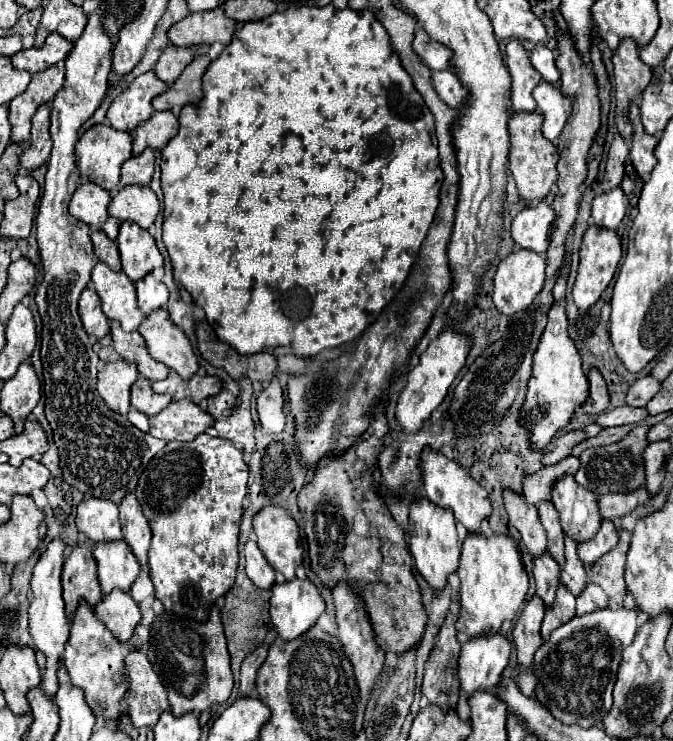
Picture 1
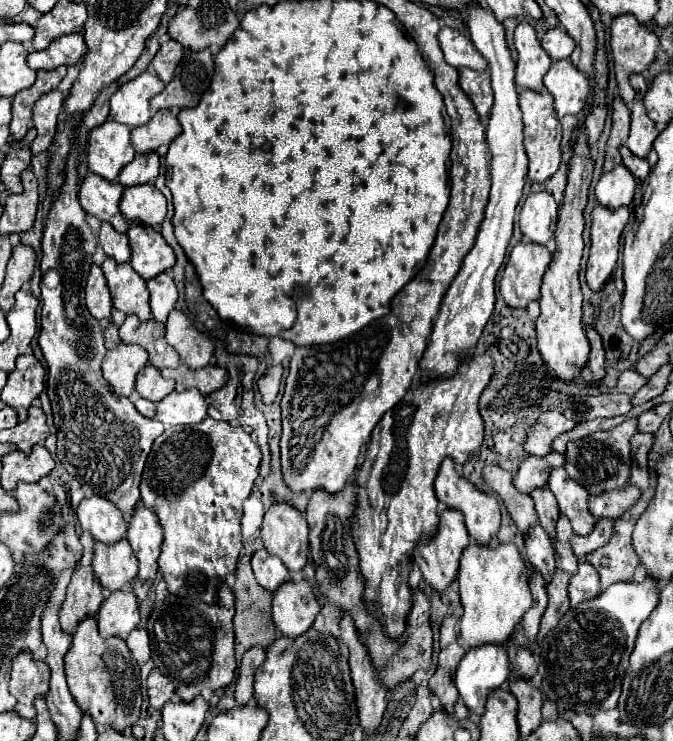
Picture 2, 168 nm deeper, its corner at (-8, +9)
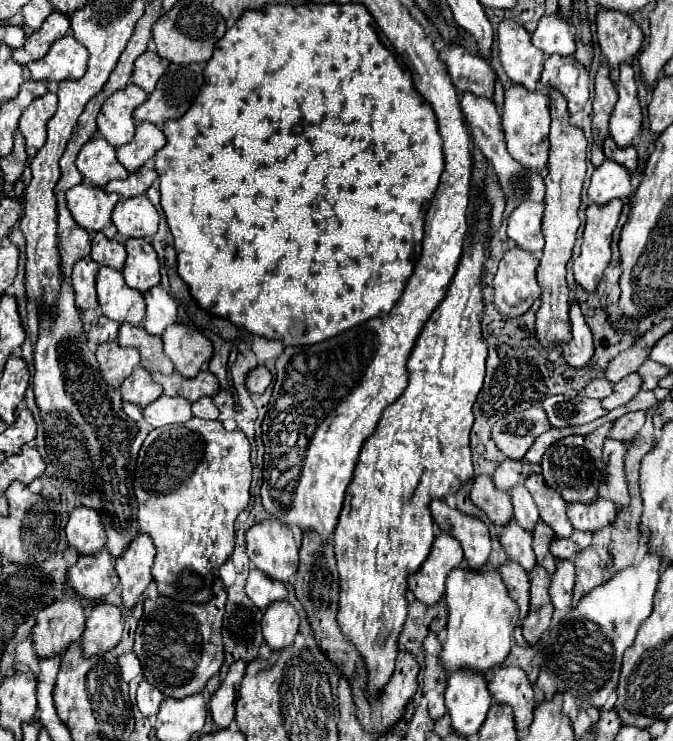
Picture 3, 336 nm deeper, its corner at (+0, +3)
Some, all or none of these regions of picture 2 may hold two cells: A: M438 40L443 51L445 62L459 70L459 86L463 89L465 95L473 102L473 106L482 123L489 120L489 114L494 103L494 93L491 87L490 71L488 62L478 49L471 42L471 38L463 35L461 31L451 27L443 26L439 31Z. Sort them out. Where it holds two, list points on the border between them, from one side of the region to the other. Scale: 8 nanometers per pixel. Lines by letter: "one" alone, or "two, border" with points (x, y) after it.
A: two, border (458, 69), (465, 67), (475, 70), (487, 70)

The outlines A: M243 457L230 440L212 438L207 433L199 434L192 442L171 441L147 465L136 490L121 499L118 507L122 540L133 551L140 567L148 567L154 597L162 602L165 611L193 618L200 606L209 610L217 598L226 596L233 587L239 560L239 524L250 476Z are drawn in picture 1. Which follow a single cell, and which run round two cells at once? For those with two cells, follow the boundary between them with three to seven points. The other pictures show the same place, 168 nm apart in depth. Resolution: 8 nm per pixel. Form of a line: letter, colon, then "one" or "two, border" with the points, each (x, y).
A: two, border (134, 491), (151, 530), (147, 565)

